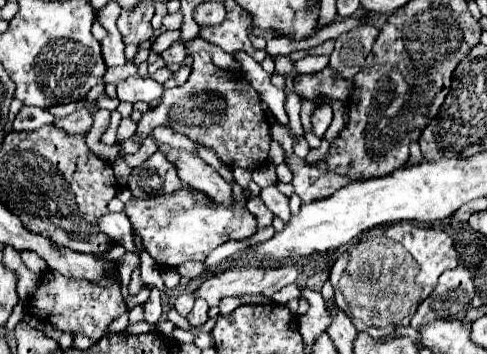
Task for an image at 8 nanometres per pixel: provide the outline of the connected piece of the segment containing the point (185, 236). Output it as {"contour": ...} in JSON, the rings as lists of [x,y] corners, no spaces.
{"contour":[[[233,181],[233,195],[237,195],[237,203],[241,207],[217,207],[209,197],[183,187],[173,195],[161,195],[157,199],[131,199],[127,203],[127,217],[135,235],[141,237],[143,249],[151,255],[157,265],[163,267],[177,267],[185,261],[205,261],[207,253],[217,245],[235,239],[243,241],[255,235],[257,221],[247,211],[247,197],[243,189]]]}

